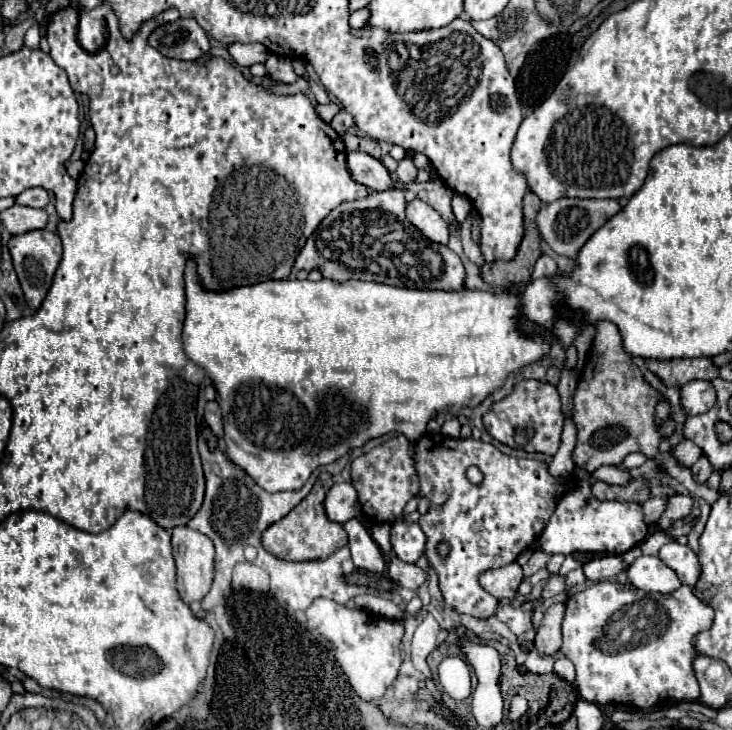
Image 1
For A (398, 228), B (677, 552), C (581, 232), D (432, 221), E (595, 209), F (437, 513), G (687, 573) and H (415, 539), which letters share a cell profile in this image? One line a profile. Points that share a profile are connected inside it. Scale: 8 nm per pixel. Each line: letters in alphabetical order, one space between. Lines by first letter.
A
B G
C E
D
F
H

